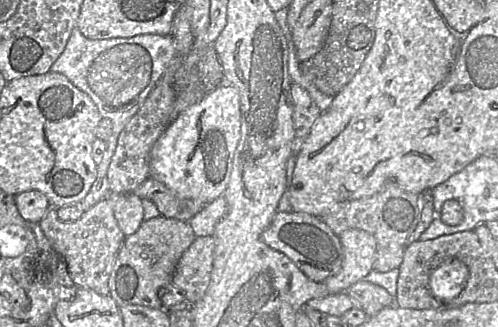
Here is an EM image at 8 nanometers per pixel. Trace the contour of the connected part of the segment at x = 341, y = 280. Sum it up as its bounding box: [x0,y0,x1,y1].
[323,229,377,294]

